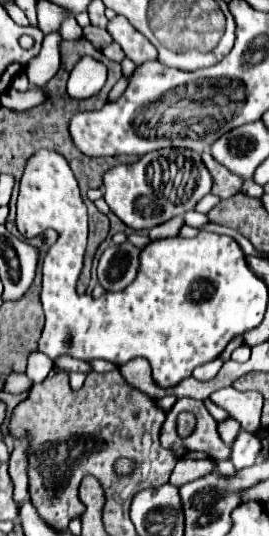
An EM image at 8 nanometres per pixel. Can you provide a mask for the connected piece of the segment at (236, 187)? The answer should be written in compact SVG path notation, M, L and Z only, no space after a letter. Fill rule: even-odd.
M209 150L203 152L203 162L205 162L205 166L209 168L209 172L213 174L213 182L215 182L215 184L213 184L213 194L217 194L219 198L231 198L233 194L241 192L243 180L241 180L237 174L225 170L225 166L219 164L219 162L211 156Z

